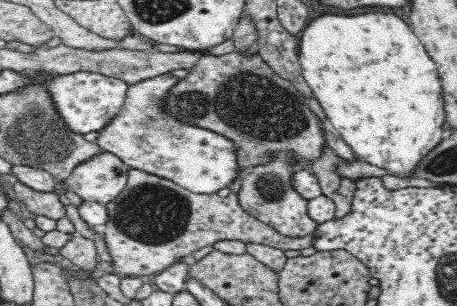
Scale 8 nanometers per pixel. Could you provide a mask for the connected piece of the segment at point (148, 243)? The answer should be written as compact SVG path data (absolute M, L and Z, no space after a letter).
M129 169L126 186L110 202L104 204L108 220L104 241L111 256L108 270L123 277L155 276L180 259L190 259L192 252L210 246L218 240L241 240L279 248L304 250L315 241L315 232L302 237L282 236L275 229L249 215L242 207L237 193L226 197L196 194L182 189L171 180Z

